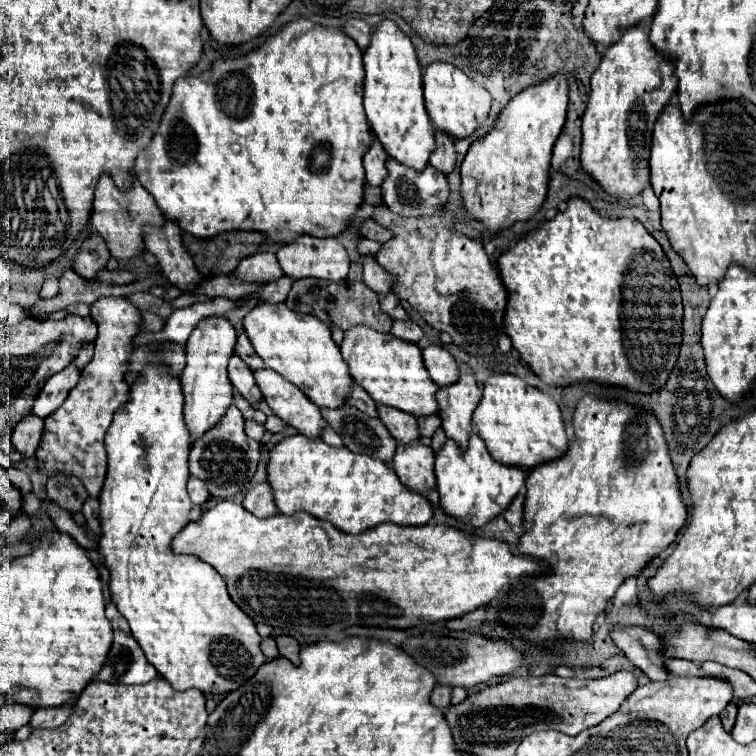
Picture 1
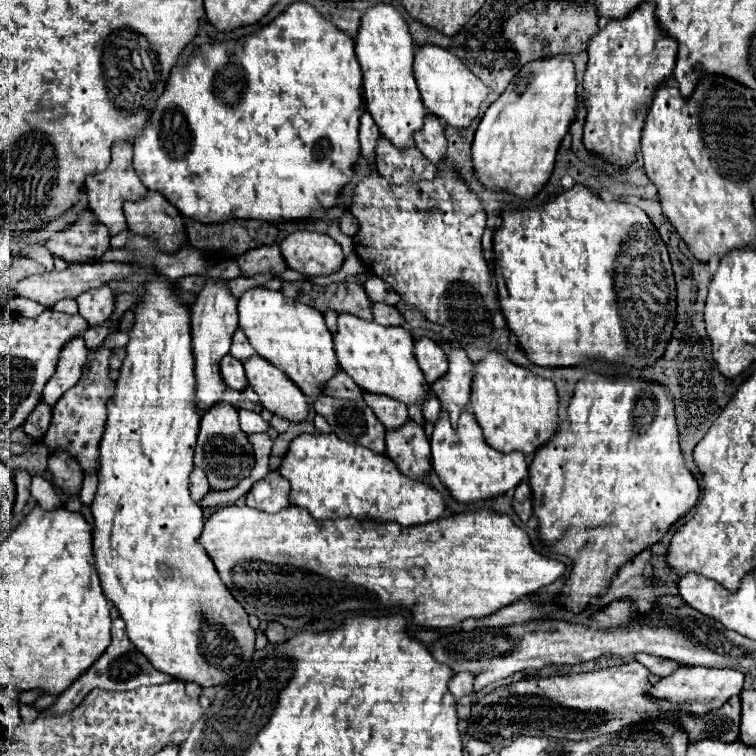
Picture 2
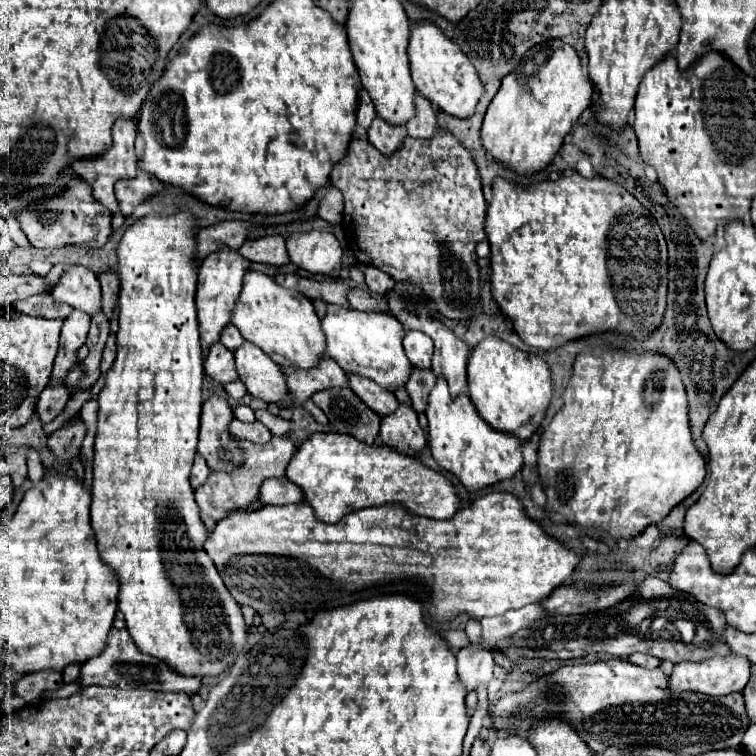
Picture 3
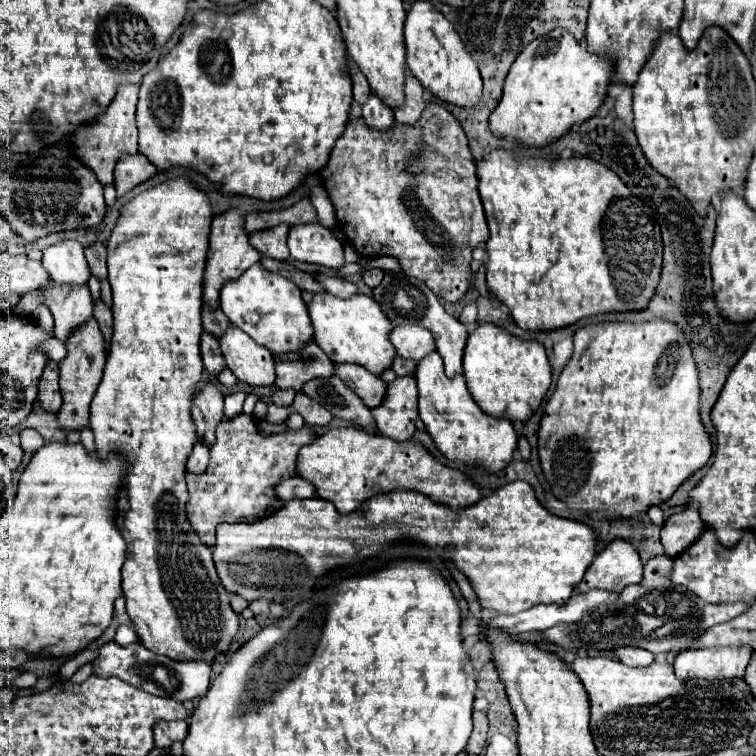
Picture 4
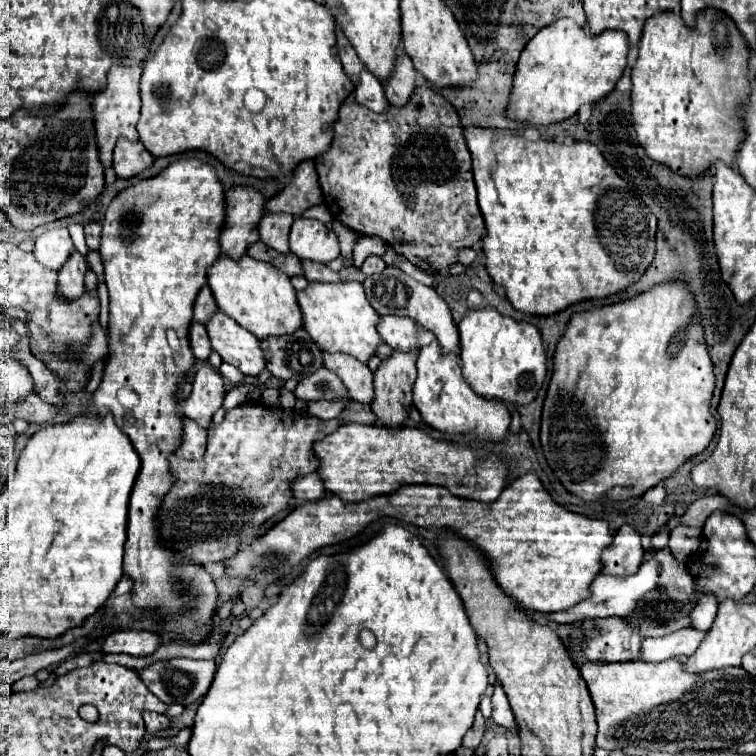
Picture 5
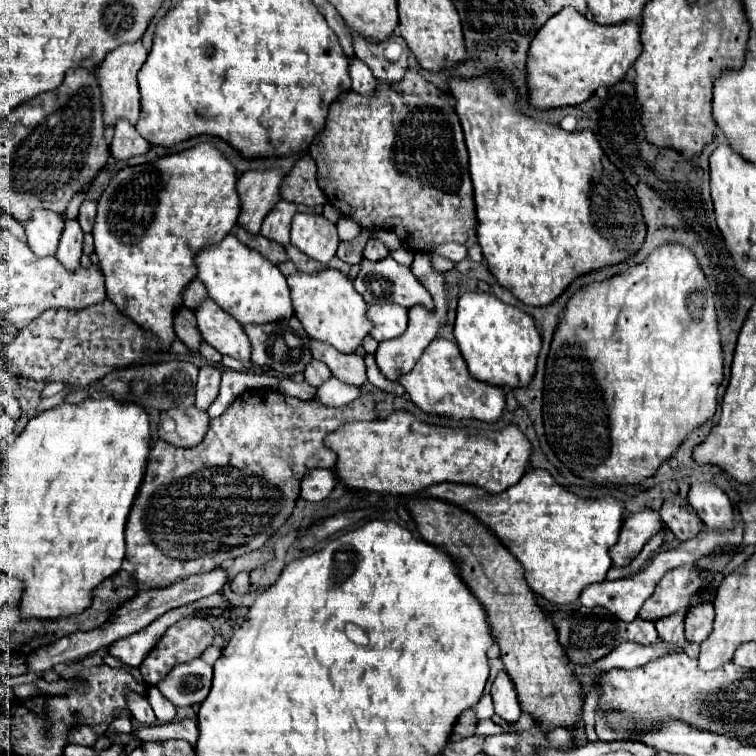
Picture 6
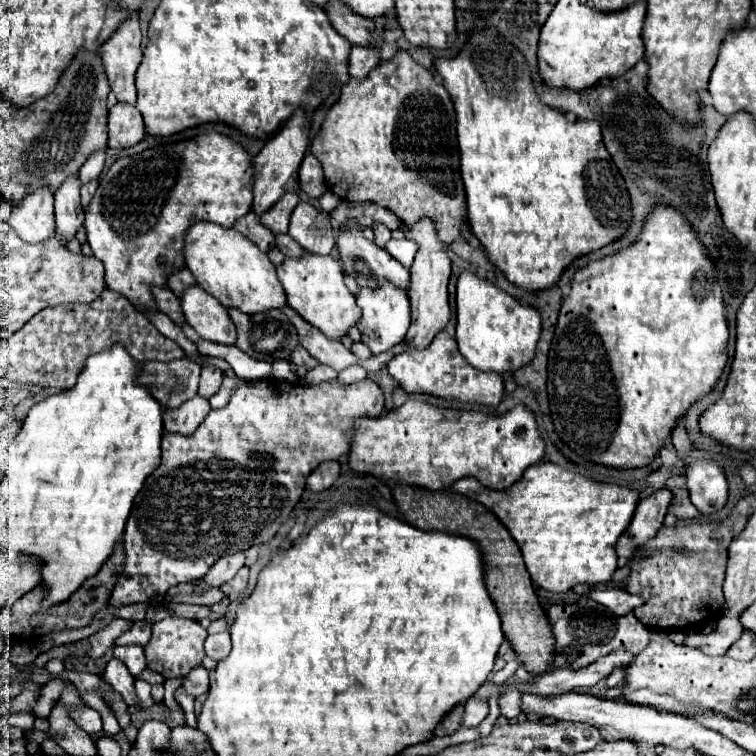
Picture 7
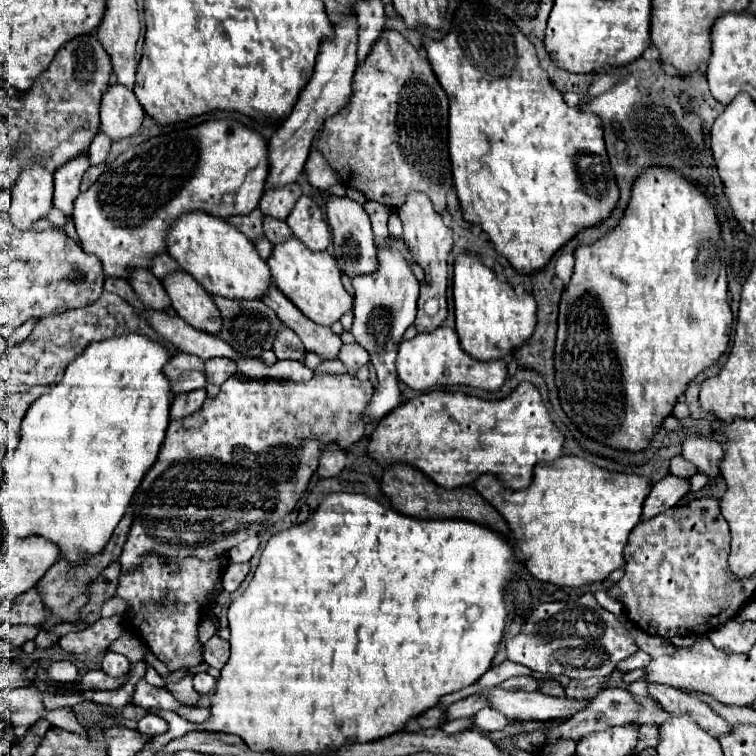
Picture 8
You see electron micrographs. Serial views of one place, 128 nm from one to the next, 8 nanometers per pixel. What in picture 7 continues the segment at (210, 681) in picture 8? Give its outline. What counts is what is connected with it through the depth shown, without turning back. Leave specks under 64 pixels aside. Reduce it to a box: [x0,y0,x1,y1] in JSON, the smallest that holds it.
[182,666,208,696]

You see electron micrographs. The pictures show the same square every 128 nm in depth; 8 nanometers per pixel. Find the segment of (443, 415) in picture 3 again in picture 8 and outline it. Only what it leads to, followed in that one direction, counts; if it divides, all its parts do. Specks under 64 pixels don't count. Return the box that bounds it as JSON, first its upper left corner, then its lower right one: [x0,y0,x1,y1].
[396,326,508,392]

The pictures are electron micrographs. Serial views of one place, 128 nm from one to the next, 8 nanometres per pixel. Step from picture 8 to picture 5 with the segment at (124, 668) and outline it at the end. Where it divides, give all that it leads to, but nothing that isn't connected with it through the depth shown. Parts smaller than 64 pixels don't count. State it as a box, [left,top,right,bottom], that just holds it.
[142,710,172,734]

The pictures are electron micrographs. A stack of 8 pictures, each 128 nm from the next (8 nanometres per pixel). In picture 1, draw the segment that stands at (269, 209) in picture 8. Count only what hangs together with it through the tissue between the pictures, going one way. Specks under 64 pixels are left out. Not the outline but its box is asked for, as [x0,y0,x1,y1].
[234,252,284,282]

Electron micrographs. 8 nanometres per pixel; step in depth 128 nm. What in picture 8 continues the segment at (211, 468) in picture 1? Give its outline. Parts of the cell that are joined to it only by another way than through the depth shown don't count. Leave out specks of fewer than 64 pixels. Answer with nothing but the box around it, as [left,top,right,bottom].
[206,358,236,384]

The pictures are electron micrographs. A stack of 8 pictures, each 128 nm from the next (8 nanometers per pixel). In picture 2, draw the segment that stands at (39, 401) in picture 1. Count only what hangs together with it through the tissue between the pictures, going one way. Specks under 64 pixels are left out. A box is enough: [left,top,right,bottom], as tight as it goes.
[42,334,88,406]

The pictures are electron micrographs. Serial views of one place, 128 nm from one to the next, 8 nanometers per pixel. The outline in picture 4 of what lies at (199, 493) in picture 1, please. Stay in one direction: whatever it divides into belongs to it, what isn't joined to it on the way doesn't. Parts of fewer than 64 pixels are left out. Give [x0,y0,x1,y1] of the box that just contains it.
[186,440,210,474]

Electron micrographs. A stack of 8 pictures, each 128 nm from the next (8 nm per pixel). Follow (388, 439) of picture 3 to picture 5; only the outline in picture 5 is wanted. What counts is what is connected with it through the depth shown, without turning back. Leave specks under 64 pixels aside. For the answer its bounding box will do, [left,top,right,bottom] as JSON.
[370,348,418,426]

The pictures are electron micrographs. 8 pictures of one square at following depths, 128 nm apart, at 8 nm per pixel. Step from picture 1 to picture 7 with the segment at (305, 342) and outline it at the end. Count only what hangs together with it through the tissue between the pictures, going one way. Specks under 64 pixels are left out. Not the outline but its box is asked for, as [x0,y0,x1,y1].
[182,222,286,314]

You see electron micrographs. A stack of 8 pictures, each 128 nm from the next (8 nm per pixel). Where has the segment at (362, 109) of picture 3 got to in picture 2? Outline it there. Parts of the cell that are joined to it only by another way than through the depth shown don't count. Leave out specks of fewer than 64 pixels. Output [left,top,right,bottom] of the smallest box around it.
[360,110,380,160]

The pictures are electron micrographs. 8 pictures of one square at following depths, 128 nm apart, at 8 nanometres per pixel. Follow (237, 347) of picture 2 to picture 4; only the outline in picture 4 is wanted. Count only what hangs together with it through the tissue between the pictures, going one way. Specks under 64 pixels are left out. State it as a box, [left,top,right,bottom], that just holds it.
[202,304,228,336]

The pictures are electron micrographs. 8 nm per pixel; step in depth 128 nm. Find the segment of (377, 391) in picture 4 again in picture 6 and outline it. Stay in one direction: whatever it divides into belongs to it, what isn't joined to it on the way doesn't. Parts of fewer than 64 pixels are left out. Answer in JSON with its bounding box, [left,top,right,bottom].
[310,338,366,386]

